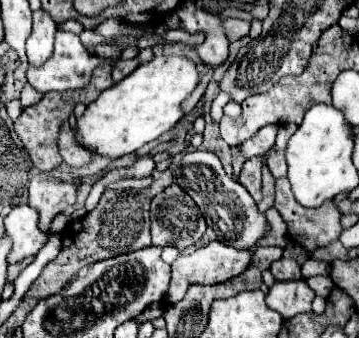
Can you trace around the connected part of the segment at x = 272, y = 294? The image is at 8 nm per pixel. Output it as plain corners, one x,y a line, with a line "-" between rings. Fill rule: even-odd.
287,280
275,282
267,294
267,306
277,310
283,320
293,318
301,312
311,312
311,302
315,292
303,280

